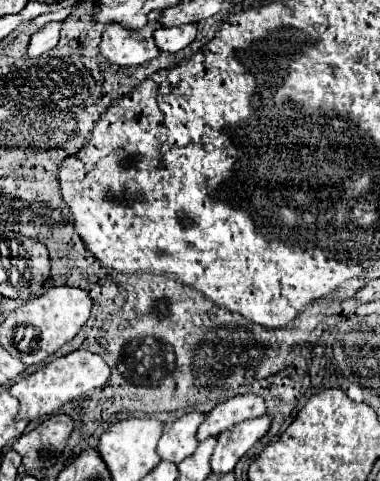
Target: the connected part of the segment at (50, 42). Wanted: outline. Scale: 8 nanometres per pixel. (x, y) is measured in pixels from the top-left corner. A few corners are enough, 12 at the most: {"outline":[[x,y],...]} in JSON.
{"outline":[[48,22],[28,44],[30,58],[58,44],[60,22]]}

